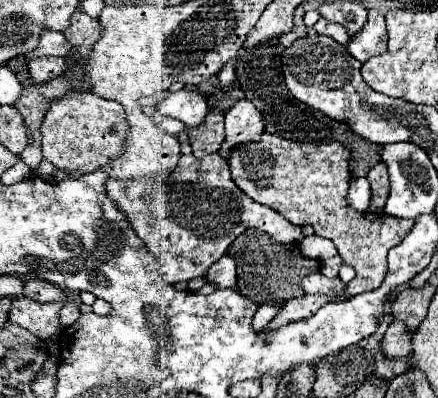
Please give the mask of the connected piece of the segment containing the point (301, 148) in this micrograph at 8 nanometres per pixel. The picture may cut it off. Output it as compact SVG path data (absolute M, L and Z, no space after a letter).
M264 132L260 142L242 144L232 150L228 164L236 186L252 200L280 212L294 226L310 224L315 234L330 238L336 244L344 262L356 270L356 278L346 284L346 298L374 290L382 284L386 276L388 250L400 244L414 226L414 220L408 218L392 218L376 212L356 214L354 210L348 210L348 202L344 202L344 198L348 196L352 180L348 168L350 150L340 142L300 144Z

